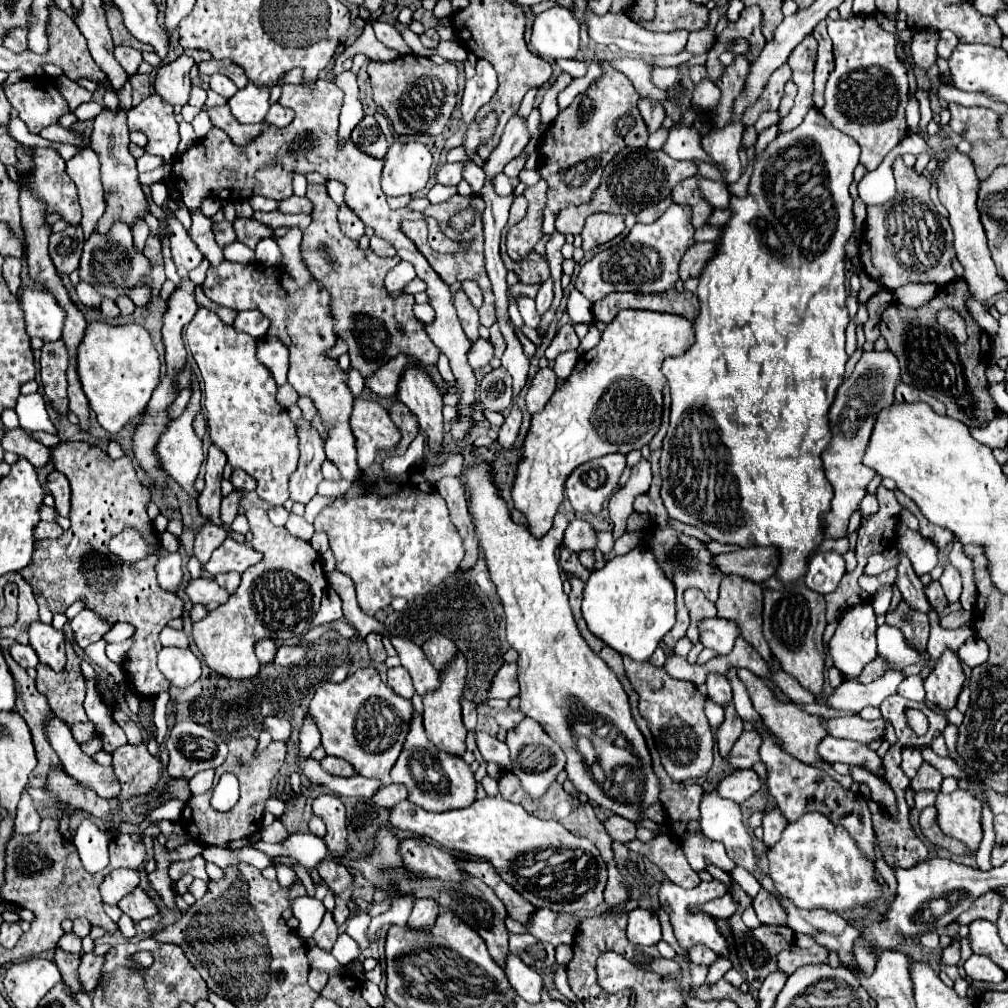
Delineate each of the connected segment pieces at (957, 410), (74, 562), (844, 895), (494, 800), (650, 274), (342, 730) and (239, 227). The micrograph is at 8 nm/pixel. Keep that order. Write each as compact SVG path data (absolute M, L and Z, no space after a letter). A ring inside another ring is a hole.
M955 279L923 307L905 307L897 301L893 301L881 315L881 335L887 339L889 349L897 355L901 365L901 379L907 385L913 385L935 399L943 401L947 407L947 415L963 421L967 427L981 427L989 425L1001 411L995 405L993 397L987 389L987 377L985 369L989 363L989 347L991 337L987 331L983 331L975 319L967 313L965 301L971 297L967 283L963 279ZM941 309L953 309L957 311L967 325L967 343L957 343L951 331L943 329L937 323L937 313Z
M83 441L59 443L53 449L51 463L71 483L71 527L57 539L37 541L33 561L19 573L35 593L45 597L49 611L53 613L65 613L71 603L83 599L87 609L93 609L93 613L111 625L119 621L133 625L133 645L127 651L121 669L141 697L155 697L159 691L169 689L169 681L157 669L157 653L161 651L159 633L171 619L181 617L183 601L161 589L157 583L157 555L149 555L139 563L113 563L109 557L109 539L125 527L135 527L149 543L157 543L157 533L145 513L151 493L139 483L127 455L109 459L97 445Z
M805 813L795 823L789 823L781 841L767 849L769 875L777 891L801 909L847 911L863 907L881 897L881 885L875 881L875 865L863 857L851 835L833 825L821 813Z
M501 795L485 797L469 807L445 813L425 811L405 799L391 807L389 821L401 831L431 837L447 849L489 861L501 879L535 907L577 913L591 911L603 903L607 867L599 849L589 839L569 833L559 821L529 815L521 805L505 801Z
M675 205L671 207L651 225L635 225L631 233L617 245L597 253L589 259L575 281L575 289L583 293L591 303L603 299L611 291L633 291L633 293L665 293L675 289L679 279L679 261L689 249L693 239L695 227L691 225L691 211L689 205Z
M373 665L357 669L343 683L323 683L315 691L315 697L309 705L309 715L319 725L319 731L323 735L321 743L327 755L349 761L355 773L363 777L373 777L379 779L381 785L391 785L389 771L403 749L413 705L411 701L395 695L393 689L389 689L381 681L379 671ZM365 707L371 707L375 711L373 717L367 717Z
M235 219L233 225L235 225L235 231L237 231L237 239L251 249L255 249L255 245L261 239L273 237L273 229L255 221L255 219Z

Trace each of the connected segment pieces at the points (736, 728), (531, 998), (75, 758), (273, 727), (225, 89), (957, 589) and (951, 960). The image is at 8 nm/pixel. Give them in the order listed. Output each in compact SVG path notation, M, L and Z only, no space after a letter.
M733 701L727 703L723 709L725 709L725 719L723 719L723 723L719 725L719 729L717 729L715 735L717 735L719 753L721 753L723 757L727 757L729 751L731 751L731 747L733 747L733 743L737 741L737 737L739 737L741 731L743 731L743 721L741 721L741 717L739 717L737 711L735 711Z
M507 953L505 957L505 965L503 965L503 971L511 983L511 987L529 1003L537 1003L541 999L541 987L543 987L543 981L541 981L541 975L531 969L529 965L525 965L515 953Z
M53 713L47 719L47 737L59 759L65 765L65 771L77 779L87 789L95 791L103 799L113 799L121 793L121 785L117 785L117 777L113 767L97 765L89 755L85 755L79 743L73 739L69 727L55 717Z
M265 717L263 719L263 729L273 735L273 739L287 743L291 737L291 725L287 719L281 717Z
M211 75L211 79L209 79L209 87L215 91L215 93L219 93L221 97L225 97L225 99L231 99L235 93L237 93L237 87L235 87L235 83L231 81L231 79L227 79L225 75Z
M953 565L945 567L939 583L941 583L941 587L943 587L945 597L947 597L949 603L959 601L959 595L961 595L961 577L959 577L959 571Z
M961 939L953 941L945 951L943 951L943 961L947 965L957 965L959 963L959 949L961 949Z

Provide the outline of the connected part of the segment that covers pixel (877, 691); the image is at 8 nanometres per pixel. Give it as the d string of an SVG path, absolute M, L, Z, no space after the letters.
M887 671L881 679L873 681L873 683L853 683L853 681L843 681L835 693L827 699L829 707L833 709L849 709L859 713L861 709L873 705L879 707L889 695L897 693L899 683L905 679L907 675L903 671Z

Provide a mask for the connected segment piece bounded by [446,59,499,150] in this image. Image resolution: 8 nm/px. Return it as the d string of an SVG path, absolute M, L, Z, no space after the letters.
M477 59L477 73L471 81L465 83L465 93L463 93L461 103L462 125L460 130L447 140L447 150L463 144L467 126L473 121L479 107L491 101L491 97L497 93L497 87L499 83L497 83L497 73L493 65L485 59Z

